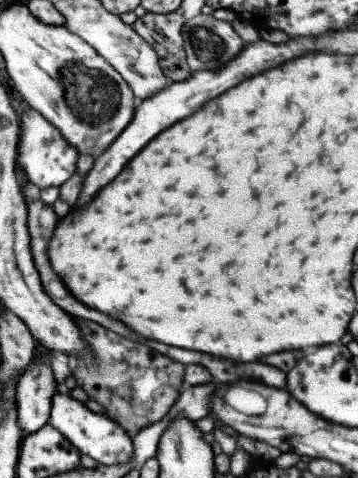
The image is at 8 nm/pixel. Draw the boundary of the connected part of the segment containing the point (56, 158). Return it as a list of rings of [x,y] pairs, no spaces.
[[[25,108],[21,112],[21,137],[17,145],[17,164],[24,171],[27,181],[40,188],[49,188],[63,184],[75,173],[78,157],[77,149],[69,145],[57,128],[50,125],[35,110]]]

